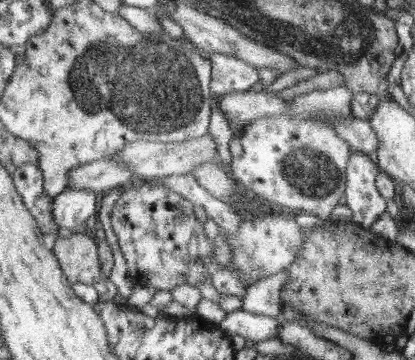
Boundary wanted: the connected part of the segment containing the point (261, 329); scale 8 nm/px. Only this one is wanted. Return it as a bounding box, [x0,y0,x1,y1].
[217,308,281,343]

